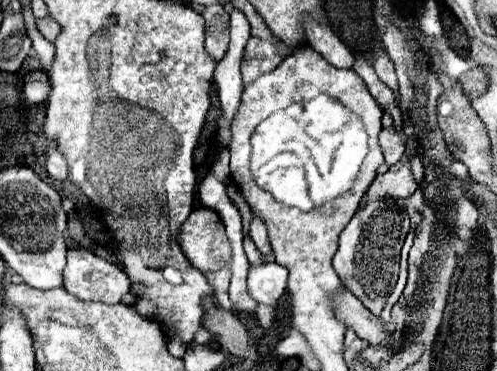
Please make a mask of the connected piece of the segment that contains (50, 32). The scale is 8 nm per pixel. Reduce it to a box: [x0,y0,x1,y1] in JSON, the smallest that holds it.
[37,16,61,42]

